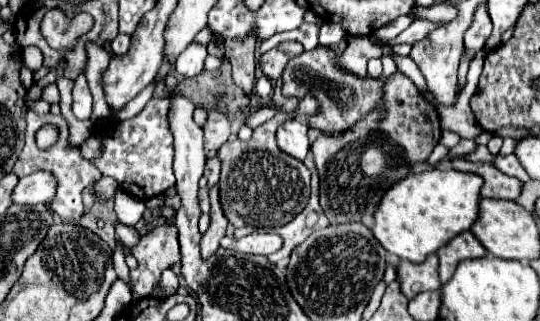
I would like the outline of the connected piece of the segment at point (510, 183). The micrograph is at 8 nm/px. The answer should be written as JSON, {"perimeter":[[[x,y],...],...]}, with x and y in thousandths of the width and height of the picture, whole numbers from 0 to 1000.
{"perimeter":[[[843,489],[835,502],[839,526],[846,533],[865,533],[865,539],[880,539],[894,551],[894,583],[891,583],[891,614],[909,614],[909,620],[946,620],[954,626],[965,601],[969,570],[954,551],[943,551],[935,539],[928,539],[924,526],[917,526],[909,508],[872,508],[861,502],[854,489]]]}

